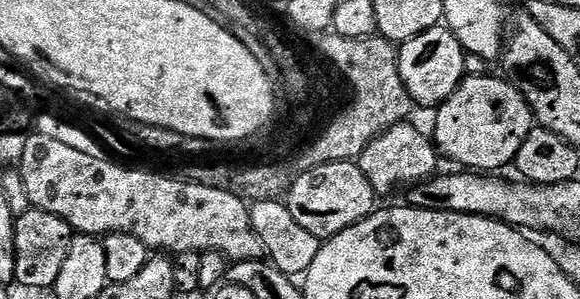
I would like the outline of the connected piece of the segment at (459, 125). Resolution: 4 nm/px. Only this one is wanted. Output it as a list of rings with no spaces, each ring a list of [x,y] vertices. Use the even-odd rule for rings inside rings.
[[[494,74],[464,78],[434,116],[433,143],[440,157],[448,156],[455,166],[483,174],[498,173],[506,164],[508,167],[521,150],[521,142],[536,127],[535,115],[522,94],[510,80],[498,80]]]

